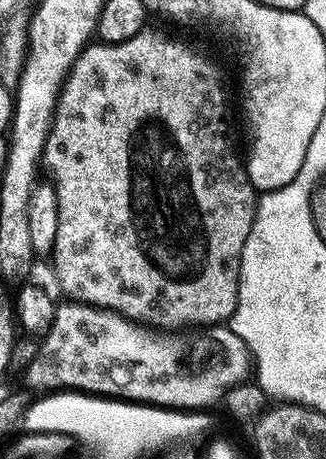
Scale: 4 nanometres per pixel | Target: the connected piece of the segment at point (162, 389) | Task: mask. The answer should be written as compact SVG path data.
M62 302L54 309L54 317L52 318L52 326L47 330L45 336L41 337L38 353L36 358L32 358L32 362L24 369L26 376L25 387L34 394L53 394L63 390L72 392L81 392L83 394L93 394L103 398L117 398L127 402L137 402L139 404L149 404L159 408L168 408L171 410L206 410L209 404L214 404L223 399L228 390L237 387L247 379L246 376L252 372L252 357L246 348L246 343L242 341L237 334L228 326L210 326L199 336L194 336L189 340L186 336L178 336L182 334L167 334L162 330L151 330L145 325L138 325L133 320L126 319L125 316L119 315L118 312L109 312L106 308L93 308L91 304L80 304L77 302Z

